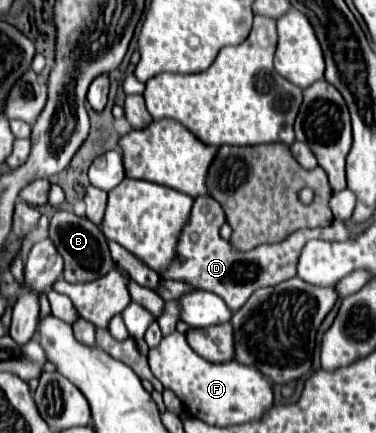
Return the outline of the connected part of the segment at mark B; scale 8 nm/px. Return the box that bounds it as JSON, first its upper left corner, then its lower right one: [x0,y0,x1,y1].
[50,211,114,283]

